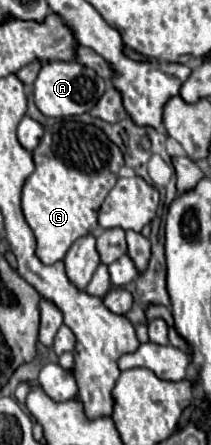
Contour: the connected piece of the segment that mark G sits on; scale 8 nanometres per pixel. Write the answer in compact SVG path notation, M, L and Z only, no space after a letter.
M60 119L48 127L32 157L36 169L22 189L22 213L34 231L38 259L52 265L64 259L76 239L98 231L98 211L116 185L124 159L120 149L98 127L74 119Z

